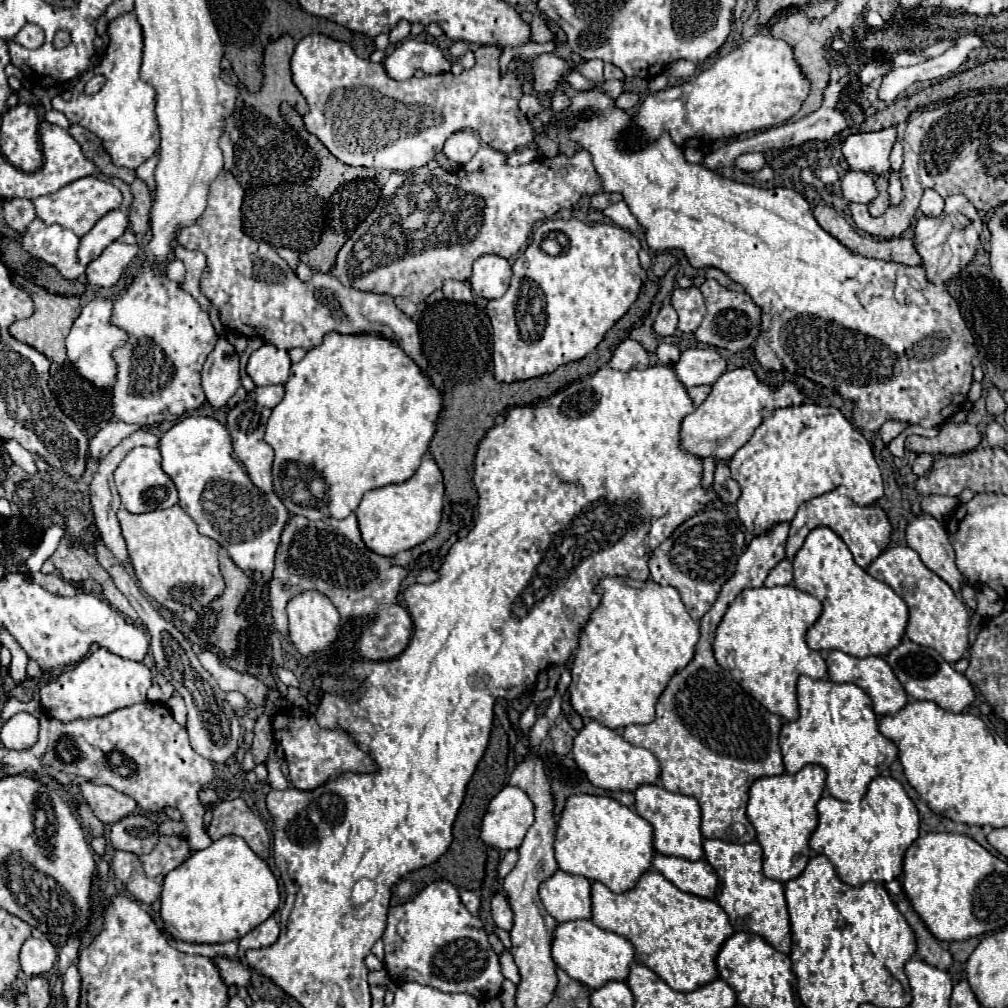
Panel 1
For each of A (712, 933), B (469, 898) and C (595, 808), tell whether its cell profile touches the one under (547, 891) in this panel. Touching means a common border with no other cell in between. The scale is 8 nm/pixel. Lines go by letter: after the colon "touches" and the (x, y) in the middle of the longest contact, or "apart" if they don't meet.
A: touches (591, 899)
B: apart
C: touches (574, 874)

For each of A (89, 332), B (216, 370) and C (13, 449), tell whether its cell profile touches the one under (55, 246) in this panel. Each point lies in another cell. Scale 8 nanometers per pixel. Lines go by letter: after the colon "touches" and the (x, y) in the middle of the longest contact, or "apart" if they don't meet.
A: apart
B: apart
C: apart

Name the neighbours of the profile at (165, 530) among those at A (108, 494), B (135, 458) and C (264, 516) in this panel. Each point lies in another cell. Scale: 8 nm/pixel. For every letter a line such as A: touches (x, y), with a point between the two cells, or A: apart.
A: touches (123, 535)
B: touches (147, 511)
C: touches (197, 526)

